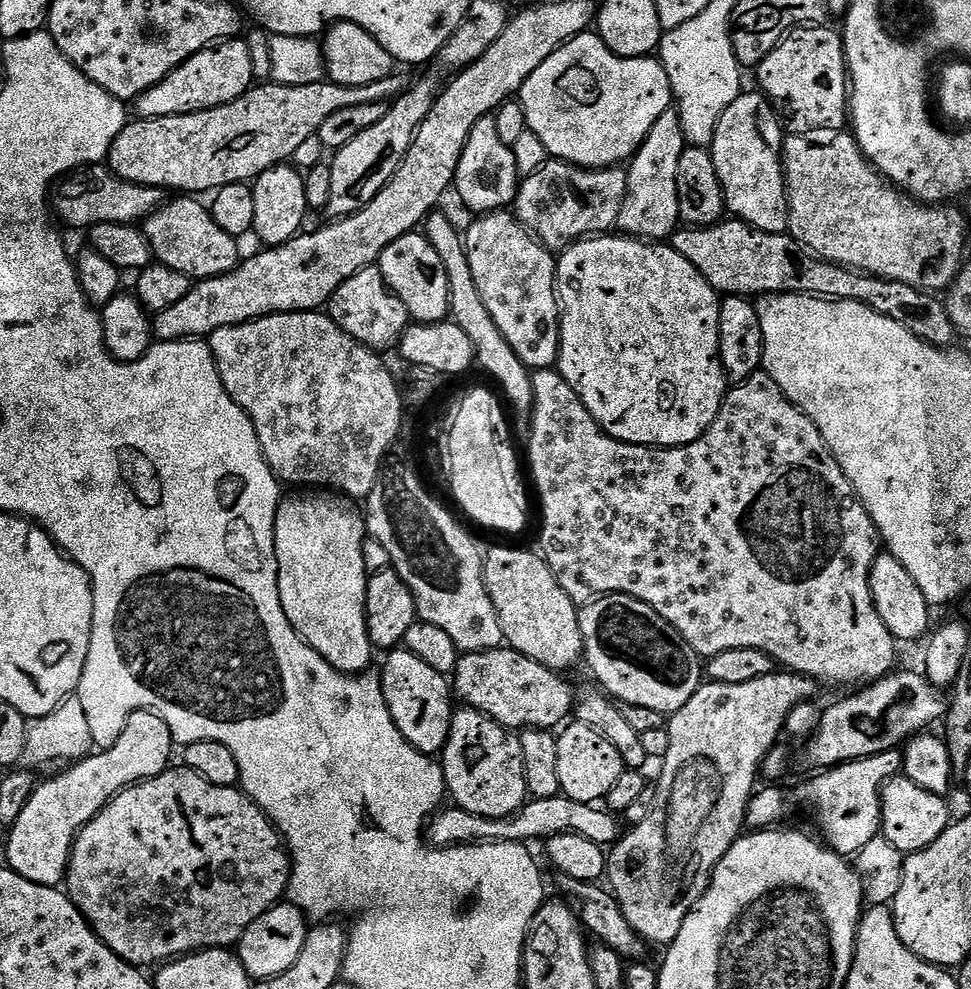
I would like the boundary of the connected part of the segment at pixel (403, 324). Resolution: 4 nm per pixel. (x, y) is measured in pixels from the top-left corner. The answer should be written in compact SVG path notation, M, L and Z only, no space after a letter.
M376 266L362 269L358 274L354 274L354 278L338 286L330 301L330 315L343 332L373 350L395 349L399 345L400 337L410 326L406 306L388 289L384 275Z

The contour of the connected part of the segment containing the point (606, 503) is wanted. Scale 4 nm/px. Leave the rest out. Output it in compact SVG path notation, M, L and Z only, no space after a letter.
M555 367L535 369L532 372L532 389L534 390L534 402L530 413L532 425L528 428L528 468L532 471L532 484L536 487L537 498L540 499L540 512L544 515L540 520L540 548L538 547L538 552L550 566L554 578L558 578L558 586L562 586L562 590L566 590L566 594L577 606L583 606L597 596L607 596L614 592L633 596L650 606L654 606L654 610L658 610L658 614L662 614L662 618L666 618L666 622L670 622L670 626L674 626L674 630L678 630L678 634L682 634L682 638L686 638L688 645L702 658L711 658L726 650L742 650L743 648L762 650L771 660L775 660L781 669L798 672L801 676L811 676L821 685L856 684L852 686L860 686L865 682L883 679L897 667L896 648L898 648L898 642L890 634L890 630L886 630L886 622L882 622L882 618L878 618L878 610L874 606L874 598L870 594L870 570L882 551L880 531L874 526L870 514L866 514L866 506L862 506L862 502L852 489L852 483L848 481L846 474L842 474L842 466L838 466L834 454L826 446L826 442L818 430L818 426L814 426L814 422L810 422L810 418L802 409L788 401L786 394L782 394L778 382L774 382L774 378L770 378L761 370L755 372L750 378L746 378L742 383L729 387L714 422L710 422L710 426L694 442L683 444L677 448L658 448L646 444L627 444L621 440L615 440L593 418L590 410L586 410L586 406L582 406L582 398L578 398L578 394L574 394L574 386L570 386L570 382L566 382L566 378L562 378L562 374Z

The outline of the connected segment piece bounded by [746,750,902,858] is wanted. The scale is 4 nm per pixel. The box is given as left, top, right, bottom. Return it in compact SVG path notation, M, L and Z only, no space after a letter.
M893 750L877 756L867 756L861 760L851 760L821 771L813 780L798 785L793 790L792 796L780 788L761 787L748 804L747 827L752 830L775 829L787 821L784 819L795 810L797 804L804 812L816 812L825 834L828 835L826 840L832 851L845 858L855 858L862 850L862 846L868 845L873 838L881 835L880 795L886 781L901 775L901 772L901 753Z

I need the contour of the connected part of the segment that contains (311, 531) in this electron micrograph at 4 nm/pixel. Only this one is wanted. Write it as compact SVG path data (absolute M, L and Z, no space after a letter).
M296 490L293 496L285 495L281 499L278 510L276 511L276 521L274 522L274 550L276 551L276 561L278 562L278 594L282 602L282 610L286 610L286 618L290 626L306 643L330 666L334 666L340 672L349 674L363 674L369 671L374 655L374 649L368 637L368 627L366 626L366 590L368 589L368 577L370 573L366 570L366 562L362 562L362 542L366 539L366 516L363 511L358 509L357 501L331 490Z

